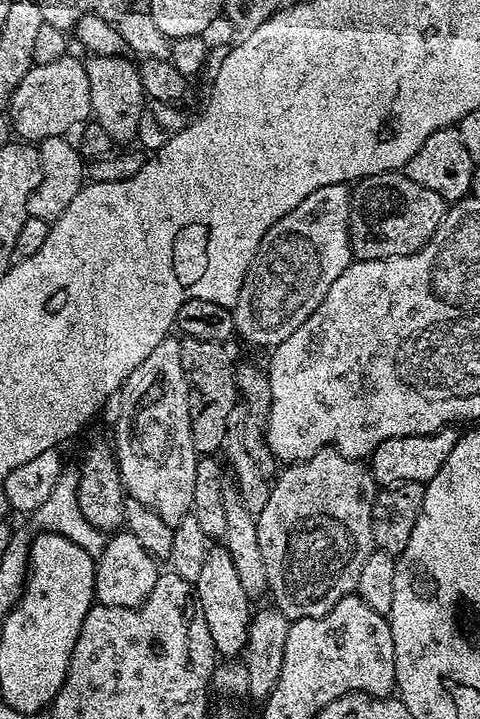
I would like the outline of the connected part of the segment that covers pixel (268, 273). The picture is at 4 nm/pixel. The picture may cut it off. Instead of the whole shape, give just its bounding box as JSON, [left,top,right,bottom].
[234,185,354,350]

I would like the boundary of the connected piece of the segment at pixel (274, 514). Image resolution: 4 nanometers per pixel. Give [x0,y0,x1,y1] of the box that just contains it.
[256,446,377,621]

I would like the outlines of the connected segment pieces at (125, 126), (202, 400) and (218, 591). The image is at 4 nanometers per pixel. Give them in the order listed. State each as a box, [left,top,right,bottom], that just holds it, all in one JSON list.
[[84,55,146,146],[180,337,238,454],[194,547,253,658]]

